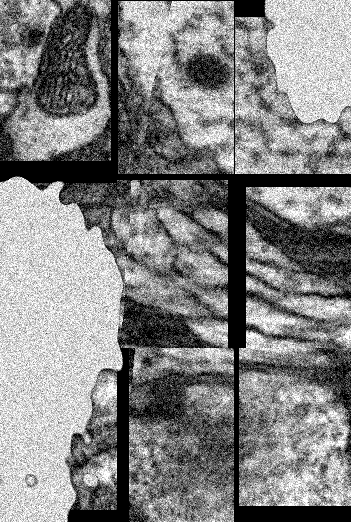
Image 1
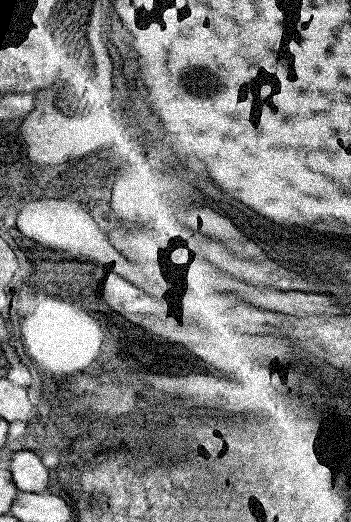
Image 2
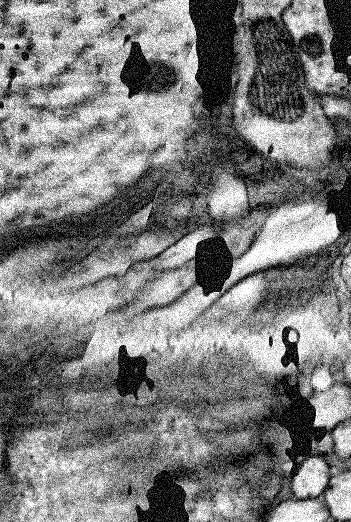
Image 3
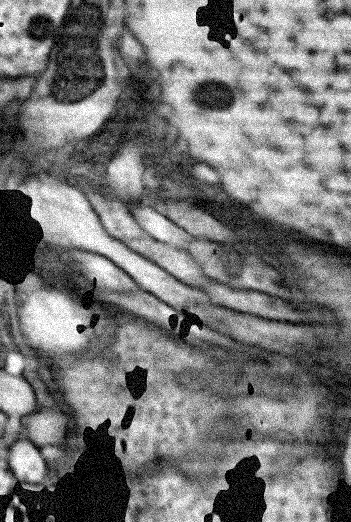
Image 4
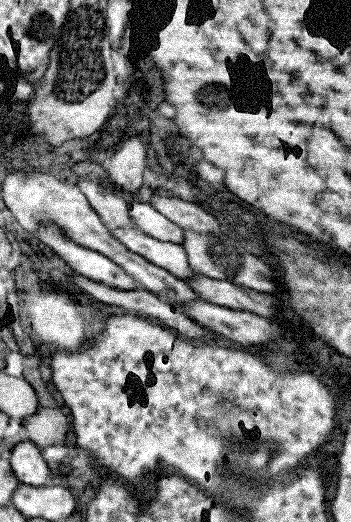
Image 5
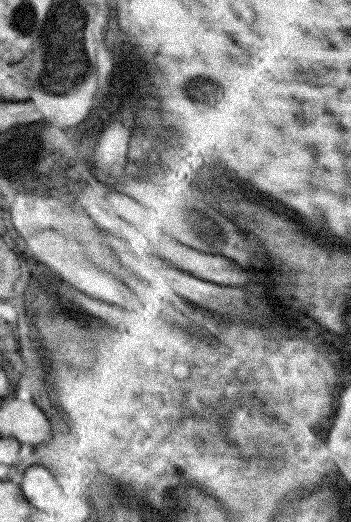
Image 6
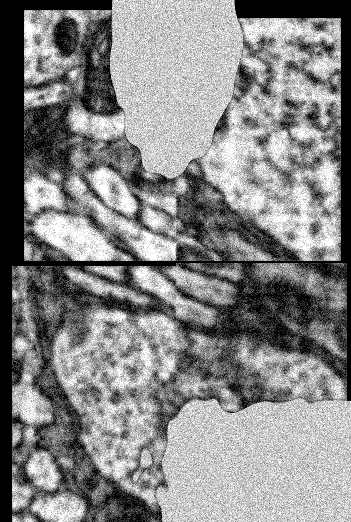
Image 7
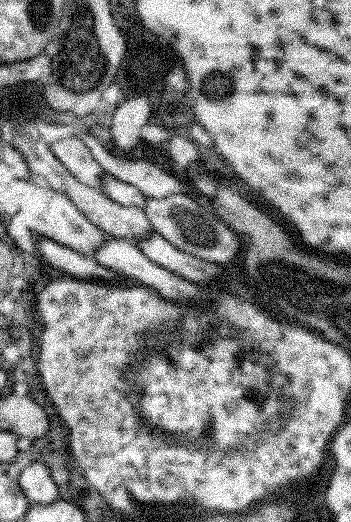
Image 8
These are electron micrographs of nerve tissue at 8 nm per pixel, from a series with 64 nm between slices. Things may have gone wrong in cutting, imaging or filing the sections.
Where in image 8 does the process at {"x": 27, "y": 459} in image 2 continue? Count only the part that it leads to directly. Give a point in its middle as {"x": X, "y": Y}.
{"x": 37, "y": 484}

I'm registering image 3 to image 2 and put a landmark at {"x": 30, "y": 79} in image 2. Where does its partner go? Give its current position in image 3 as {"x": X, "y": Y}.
{"x": 329, "y": 85}

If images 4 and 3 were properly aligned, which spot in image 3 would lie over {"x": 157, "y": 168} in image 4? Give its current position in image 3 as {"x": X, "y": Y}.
{"x": 195, "y": 185}

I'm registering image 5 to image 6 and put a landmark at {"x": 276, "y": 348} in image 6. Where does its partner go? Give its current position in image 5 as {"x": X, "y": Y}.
{"x": 285, "y": 372}

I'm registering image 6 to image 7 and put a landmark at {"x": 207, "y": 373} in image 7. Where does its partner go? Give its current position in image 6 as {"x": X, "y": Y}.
{"x": 228, "y": 380}

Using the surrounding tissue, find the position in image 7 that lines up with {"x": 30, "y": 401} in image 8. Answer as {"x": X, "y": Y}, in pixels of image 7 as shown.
{"x": 37, "y": 391}

